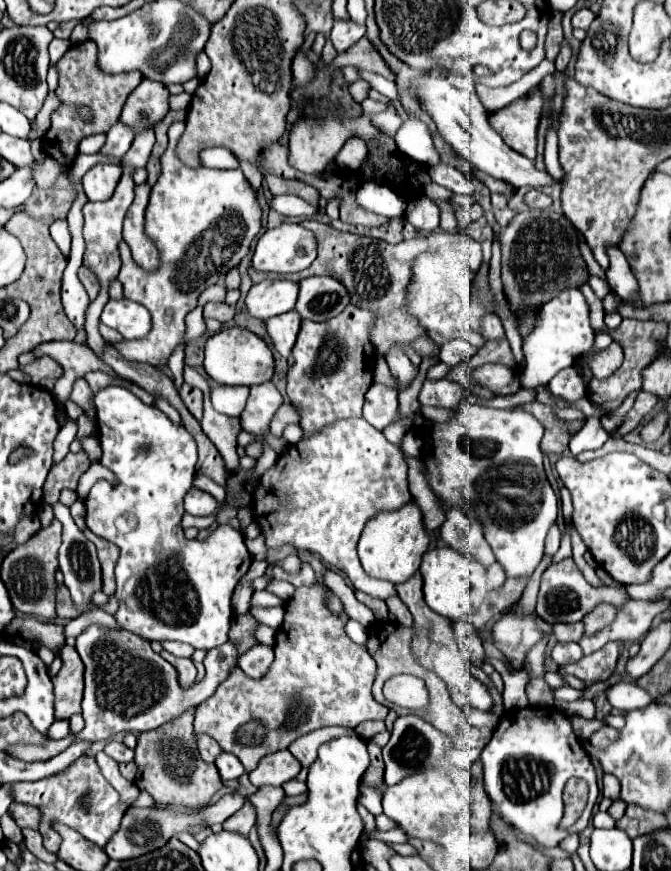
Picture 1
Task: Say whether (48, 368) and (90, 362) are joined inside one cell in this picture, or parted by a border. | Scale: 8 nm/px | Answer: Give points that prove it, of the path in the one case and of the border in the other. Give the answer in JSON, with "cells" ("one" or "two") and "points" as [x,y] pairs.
{"cells":"two","points":[[37,358],[43,356],[53,357],[63,368],[63,375],[56,381],[52,392]]}

